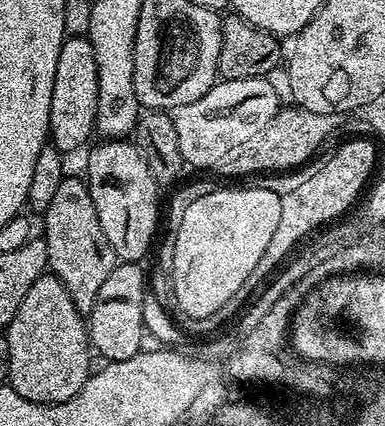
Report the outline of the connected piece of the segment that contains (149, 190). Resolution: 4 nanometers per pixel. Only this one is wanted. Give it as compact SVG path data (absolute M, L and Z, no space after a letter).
M107 138L87 156L87 176L85 183L91 191L93 206L113 246L116 257L123 262L139 262L151 248L151 239L155 236L155 227L159 224L159 192L145 158L141 158L134 143L123 138Z

